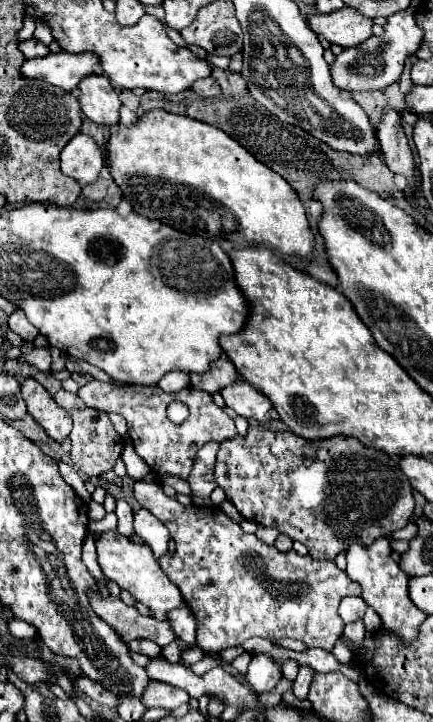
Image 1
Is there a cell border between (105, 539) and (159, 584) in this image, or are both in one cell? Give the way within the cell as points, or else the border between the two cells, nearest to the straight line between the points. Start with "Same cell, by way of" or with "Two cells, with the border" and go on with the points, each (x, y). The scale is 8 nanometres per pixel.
Same cell, by way of (109, 560)

